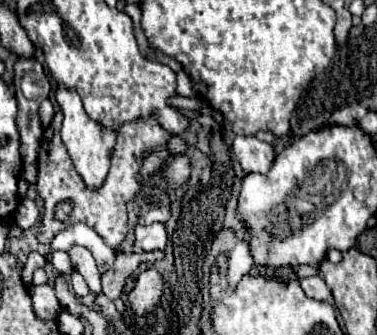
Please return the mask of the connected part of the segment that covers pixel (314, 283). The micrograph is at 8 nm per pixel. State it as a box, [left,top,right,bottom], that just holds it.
[300,275,330,301]

